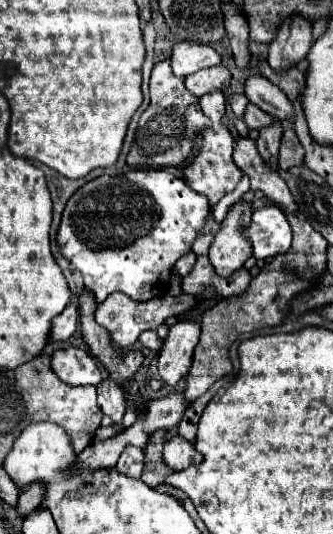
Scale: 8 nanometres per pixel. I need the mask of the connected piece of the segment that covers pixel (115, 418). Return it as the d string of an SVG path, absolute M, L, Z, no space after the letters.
M105 378L97 386L97 398L99 398L99 410L103 414L107 414L115 426L119 426L125 416L125 410L127 410L125 396L123 396L123 390L119 388L119 384L113 382L111 378Z

